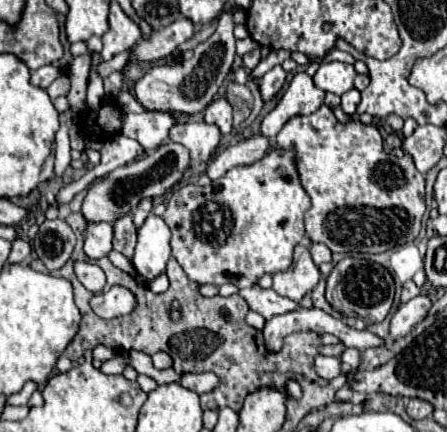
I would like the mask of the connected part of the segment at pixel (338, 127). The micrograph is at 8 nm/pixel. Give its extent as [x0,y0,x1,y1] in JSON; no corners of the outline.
[275,104,425,254]

